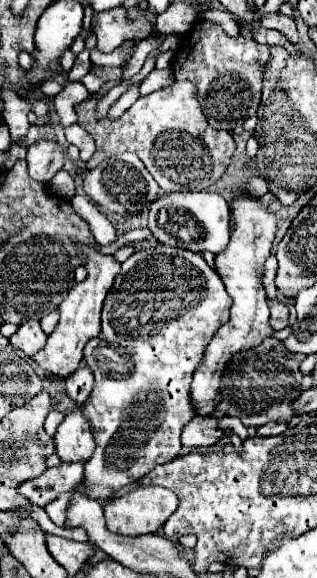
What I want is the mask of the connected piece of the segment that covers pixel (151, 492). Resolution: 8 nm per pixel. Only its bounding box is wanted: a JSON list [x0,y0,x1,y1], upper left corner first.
[104,485,178,535]

